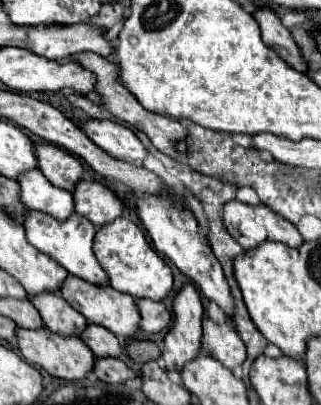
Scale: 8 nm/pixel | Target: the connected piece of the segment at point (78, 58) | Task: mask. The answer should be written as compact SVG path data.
M94 52L76 54L76 56L70 56L70 60L72 60L72 62L78 62L80 66L84 66L84 68L88 68L90 72L96 74L96 88L94 88L94 90L98 92L98 96L100 96L100 106L102 106L104 110L108 110L114 118L118 118L118 120L122 120L122 122L128 122L128 124L134 126L136 130L144 132L160 152L164 152L164 154L168 154L168 156L174 156L174 158L178 156L178 152L176 152L176 148L174 148L172 144L184 140L184 138L186 138L186 130L180 126L178 120L172 120L172 118L168 118L168 116L156 116L156 112L148 112L148 110L132 96L132 92L128 92L122 84L118 84L118 80L116 80L116 78L118 78L116 64L108 62L106 58L94 54Z

